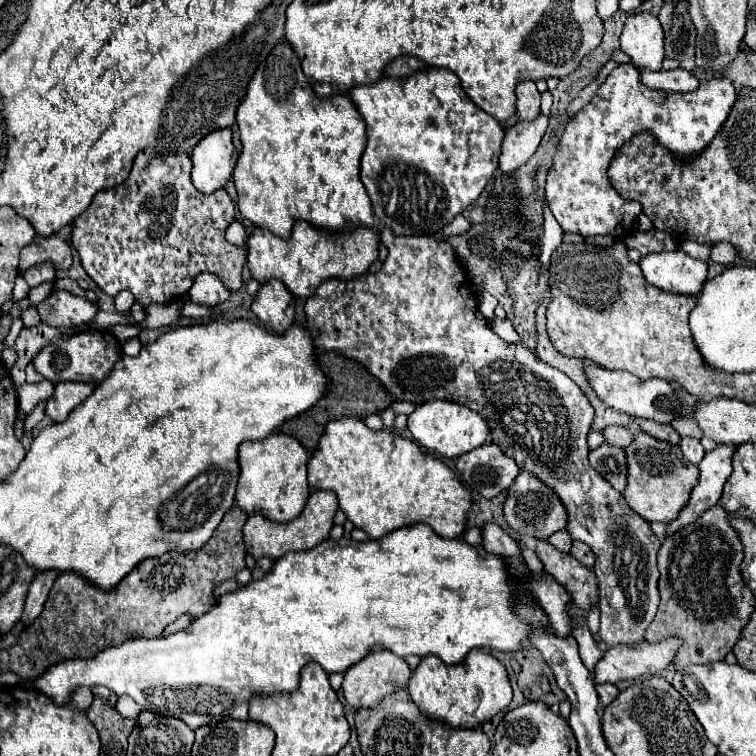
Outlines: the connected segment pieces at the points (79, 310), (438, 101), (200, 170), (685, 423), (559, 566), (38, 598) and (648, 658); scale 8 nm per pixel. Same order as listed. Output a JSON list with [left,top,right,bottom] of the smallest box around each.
[[37,290,97,328],[349,68,503,236],[191,130,239,194],[671,418,703,438],[535,540,597,612],[21,572,57,626],[593,640,681,684]]

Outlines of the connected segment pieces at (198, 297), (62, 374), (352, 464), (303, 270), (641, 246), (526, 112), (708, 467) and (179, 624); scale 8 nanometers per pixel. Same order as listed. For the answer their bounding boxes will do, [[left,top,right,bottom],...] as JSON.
[[189,274,229,306],[35,330,121,386],[309,416,471,538],[247,224,379,298],[625,230,679,254],[517,80,541,120],[667,444,737,534],[163,615,191,636]]

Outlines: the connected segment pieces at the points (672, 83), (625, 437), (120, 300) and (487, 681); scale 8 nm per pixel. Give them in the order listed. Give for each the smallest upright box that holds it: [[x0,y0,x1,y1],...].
[[641,68,699,92],[603,426,635,448],[115,292,135,314],[407,652,513,728]]

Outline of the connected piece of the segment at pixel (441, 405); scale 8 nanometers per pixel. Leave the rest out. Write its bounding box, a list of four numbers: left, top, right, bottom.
[407,400,489,458]

